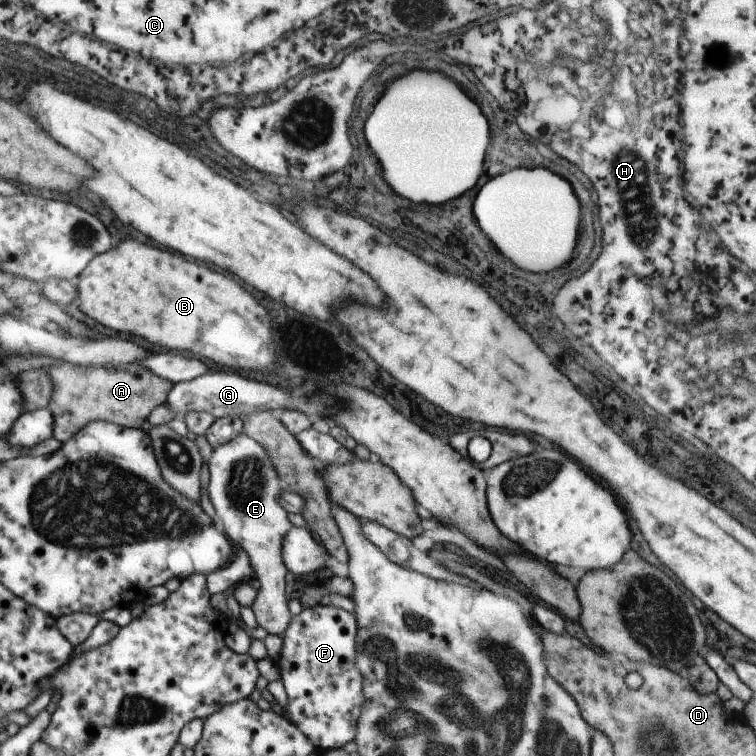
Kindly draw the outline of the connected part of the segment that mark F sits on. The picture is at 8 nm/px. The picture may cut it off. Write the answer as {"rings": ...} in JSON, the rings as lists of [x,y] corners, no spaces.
{"rings":[[[318,603],[294,615],[282,637],[277,665],[287,694],[286,713],[323,751],[342,749],[356,736],[356,724],[364,704],[364,682],[356,668],[356,634],[355,614]]]}

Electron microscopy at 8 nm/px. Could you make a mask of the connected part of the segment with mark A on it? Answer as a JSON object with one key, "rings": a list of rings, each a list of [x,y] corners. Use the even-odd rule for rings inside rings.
{"rings":[[[62,362],[48,367],[48,372],[54,376],[57,385],[53,403],[49,406],[57,417],[55,437],[63,443],[72,440],[96,420],[116,422],[126,428],[142,428],[152,412],[166,402],[168,392],[174,386],[143,363],[107,367]]]}

